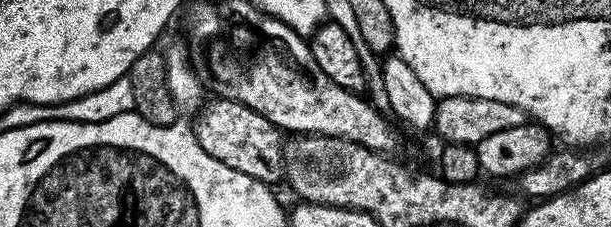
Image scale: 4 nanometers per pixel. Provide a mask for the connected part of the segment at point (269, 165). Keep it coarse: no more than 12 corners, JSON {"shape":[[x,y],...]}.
{"shape":[[228,98],[193,122],[213,160],[259,182],[283,169],[279,127]]}

